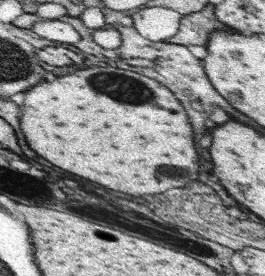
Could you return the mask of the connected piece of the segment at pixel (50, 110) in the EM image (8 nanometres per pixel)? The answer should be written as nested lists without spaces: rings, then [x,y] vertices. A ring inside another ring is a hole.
[[[80,69],[72,75],[64,75],[54,81],[44,81],[44,83],[34,85],[32,89],[26,91],[24,105],[22,105],[22,117],[20,117],[20,127],[24,131],[24,137],[30,149],[68,173],[80,175],[88,181],[100,183],[108,189],[128,193],[128,195],[164,193],[166,189],[186,187],[188,183],[196,181],[198,179],[198,153],[194,149],[192,127],[188,123],[186,111],[164,85],[144,75],[142,75],[142,81],[148,83],[148,89],[154,95],[154,99],[142,105],[120,103],[88,87],[88,69]],[[160,97],[170,99],[168,109],[156,103],[156,99]]]

